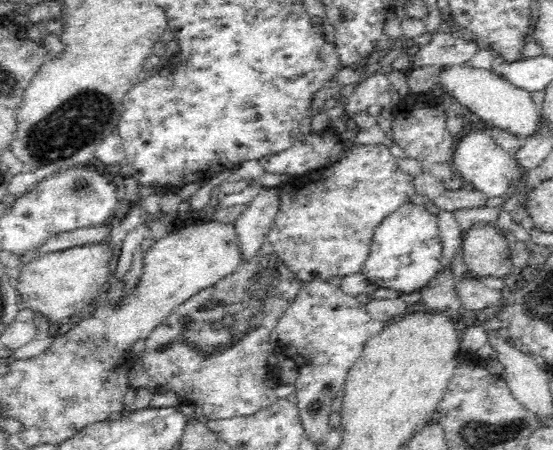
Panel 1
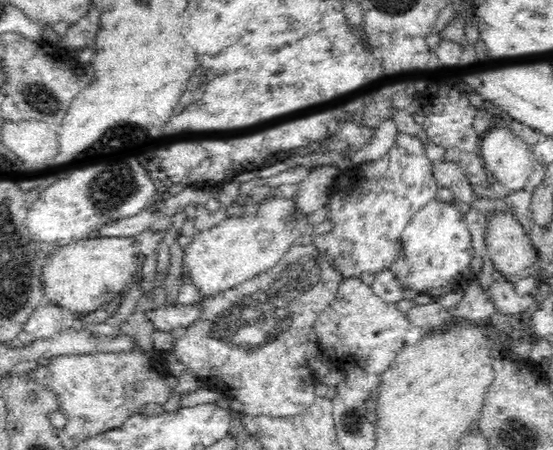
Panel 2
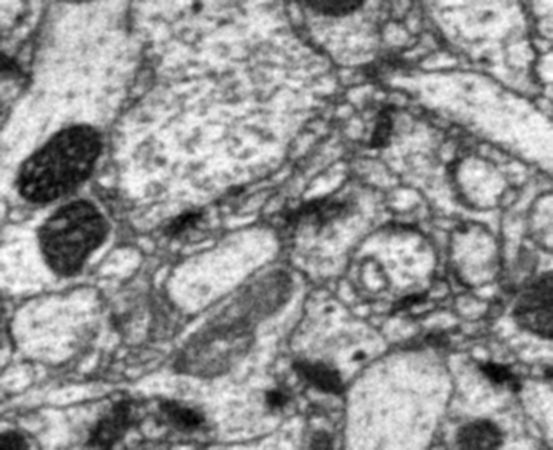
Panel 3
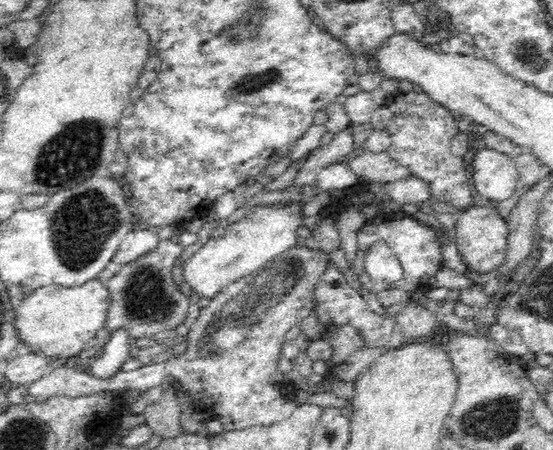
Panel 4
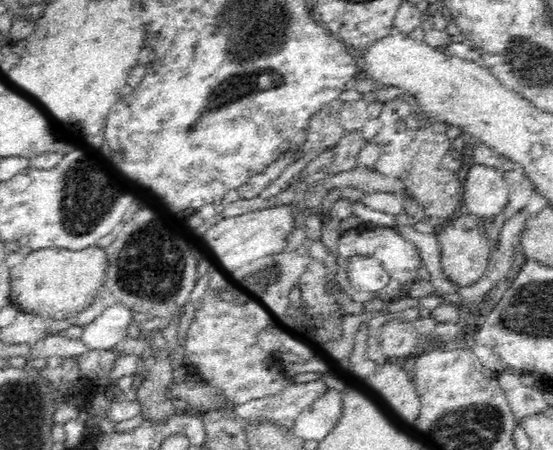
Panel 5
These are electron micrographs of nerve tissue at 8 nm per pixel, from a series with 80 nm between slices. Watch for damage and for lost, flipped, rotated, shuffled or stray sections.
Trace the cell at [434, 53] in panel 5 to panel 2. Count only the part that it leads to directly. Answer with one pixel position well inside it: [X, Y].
[533, 98]

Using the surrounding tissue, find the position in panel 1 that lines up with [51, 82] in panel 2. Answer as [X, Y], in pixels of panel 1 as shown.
[8, 55]

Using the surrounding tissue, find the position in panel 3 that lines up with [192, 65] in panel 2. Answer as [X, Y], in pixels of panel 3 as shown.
[143, 58]

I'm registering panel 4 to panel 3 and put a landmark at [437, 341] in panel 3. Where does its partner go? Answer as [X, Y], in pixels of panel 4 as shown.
[448, 329]

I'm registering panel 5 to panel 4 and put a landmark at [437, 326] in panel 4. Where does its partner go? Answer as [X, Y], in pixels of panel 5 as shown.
[414, 339]

